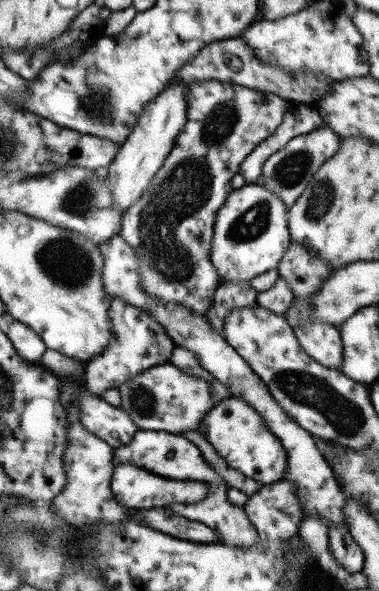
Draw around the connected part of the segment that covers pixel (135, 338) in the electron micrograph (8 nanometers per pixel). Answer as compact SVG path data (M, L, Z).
M121 299L112 300L109 319L111 319L111 331L113 331L109 348L105 348L103 354L85 363L85 383L83 385L86 391L93 396L99 395L99 398L102 398L108 389L117 390L123 383L127 383L129 379L135 379L146 369L169 363L172 351L176 347L163 326L147 311L135 305L127 305Z

